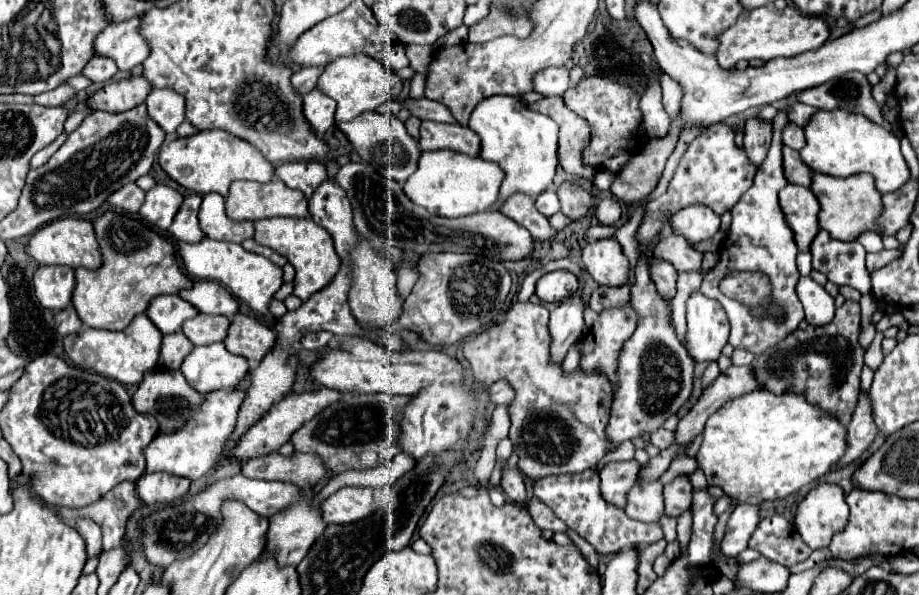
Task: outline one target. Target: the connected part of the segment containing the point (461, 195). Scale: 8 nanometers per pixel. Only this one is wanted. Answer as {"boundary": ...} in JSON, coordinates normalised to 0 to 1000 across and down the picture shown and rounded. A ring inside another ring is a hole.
{"boundary":[[[474,252],[474,255],[459,255],[455,286],[442,303],[440,323],[442,329],[464,350],[466,356],[483,366],[498,366],[518,356],[533,353],[542,336],[542,319],[546,309],[548,289],[540,282],[540,276],[514,266],[492,252]]]}

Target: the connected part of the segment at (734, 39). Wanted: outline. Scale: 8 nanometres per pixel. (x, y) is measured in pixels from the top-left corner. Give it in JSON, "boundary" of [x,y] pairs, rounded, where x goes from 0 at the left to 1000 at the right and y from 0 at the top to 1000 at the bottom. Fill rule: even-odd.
{"boundary":[[[842,7],[823,13],[818,20],[807,20],[803,34],[788,50],[779,67],[779,101],[786,114],[799,114],[803,101],[818,101],[827,97],[831,104],[842,97],[862,97],[881,84],[892,81],[901,67],[901,37],[897,30],[875,30],[871,20],[866,20],[864,10],[855,10],[853,17],[847,17]]]}

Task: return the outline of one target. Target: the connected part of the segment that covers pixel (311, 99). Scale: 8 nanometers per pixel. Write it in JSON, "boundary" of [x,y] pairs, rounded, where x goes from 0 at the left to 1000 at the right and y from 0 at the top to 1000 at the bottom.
{"boundary":[[[339,151],[329,165],[329,188],[333,205],[337,208],[342,229],[350,232],[353,222],[363,208],[366,171],[353,161],[348,151]]]}

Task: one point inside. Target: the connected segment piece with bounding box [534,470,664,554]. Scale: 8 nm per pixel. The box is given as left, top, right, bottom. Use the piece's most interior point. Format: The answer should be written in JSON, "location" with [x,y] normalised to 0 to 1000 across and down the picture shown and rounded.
{"location":[627,840]}

